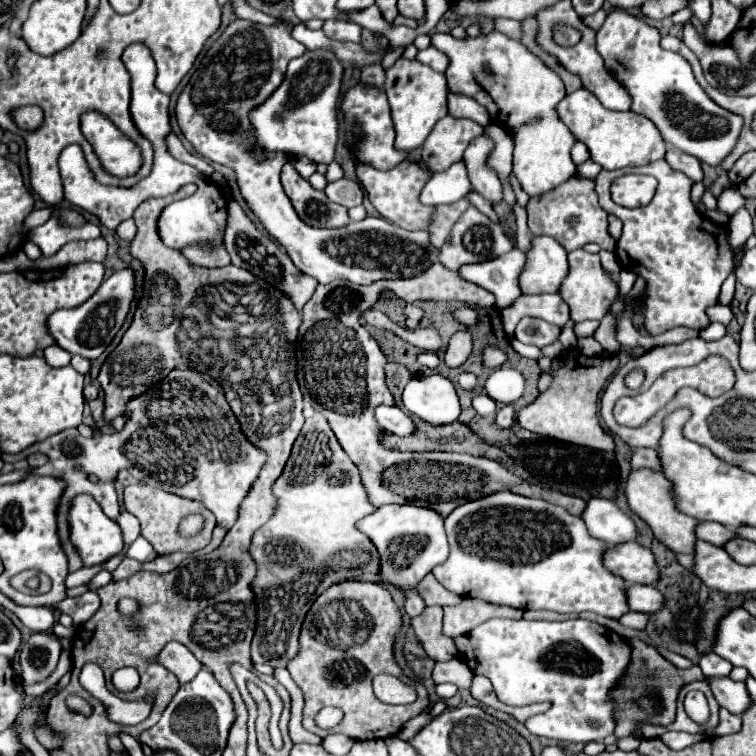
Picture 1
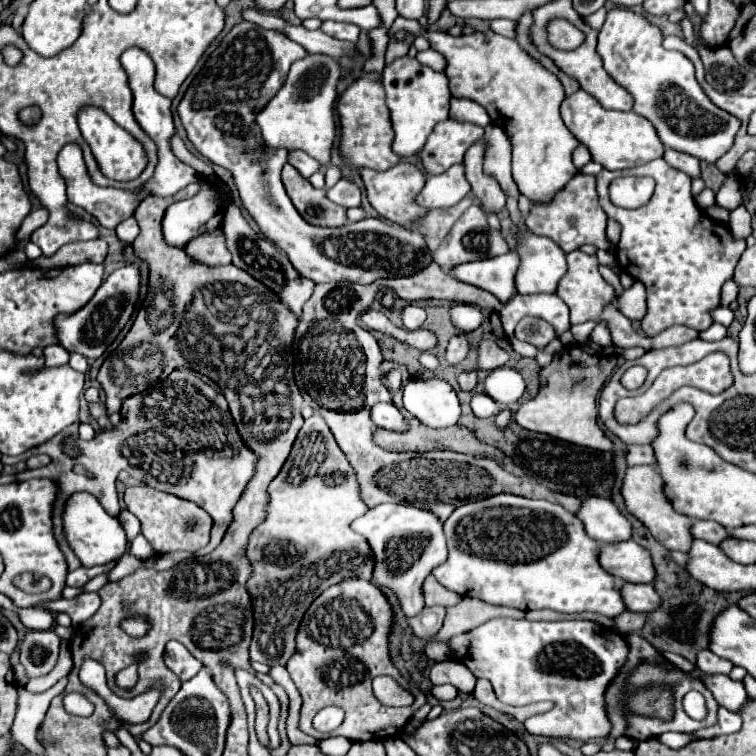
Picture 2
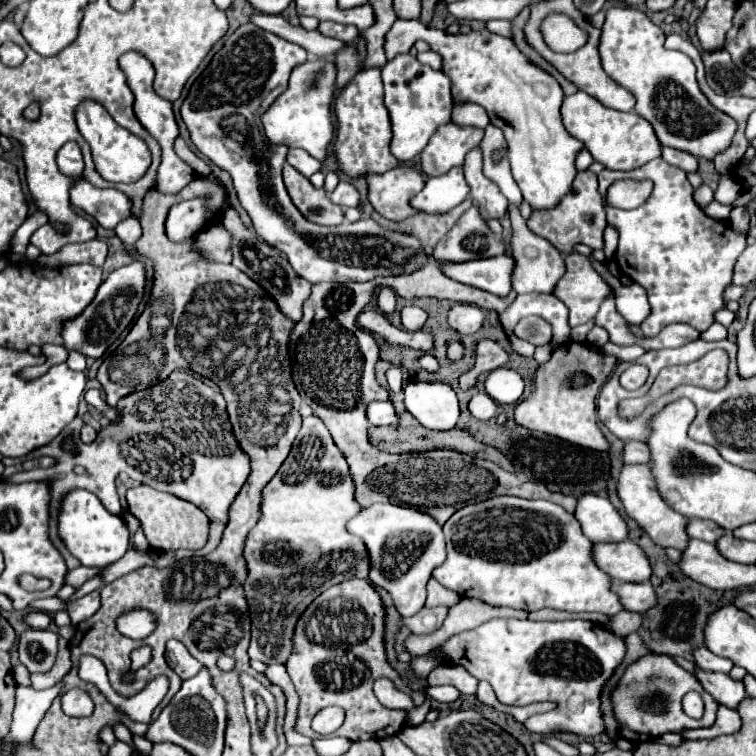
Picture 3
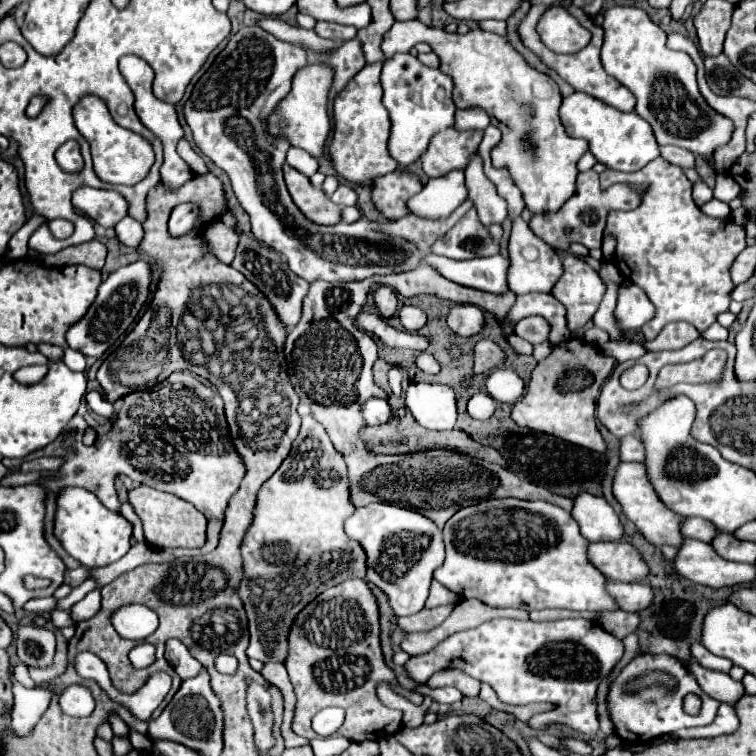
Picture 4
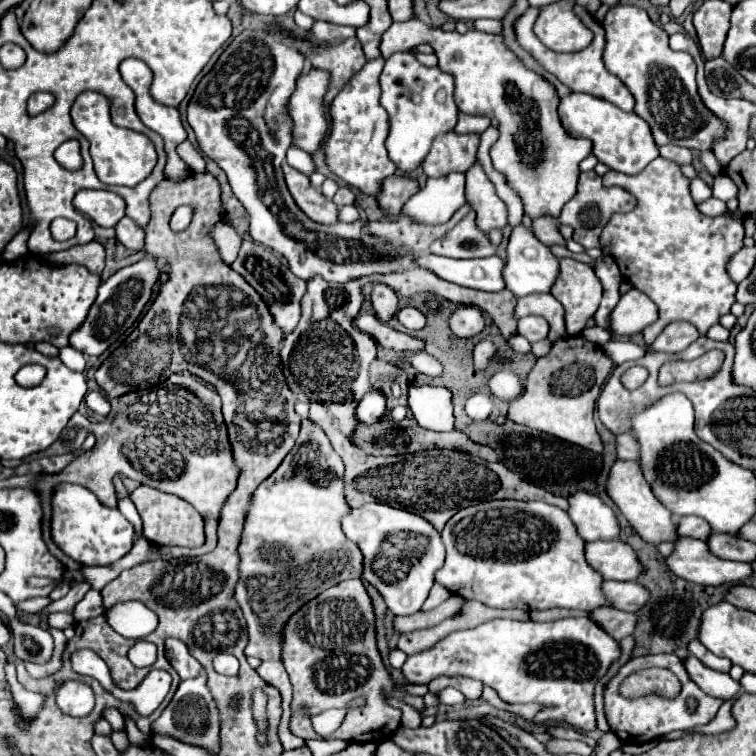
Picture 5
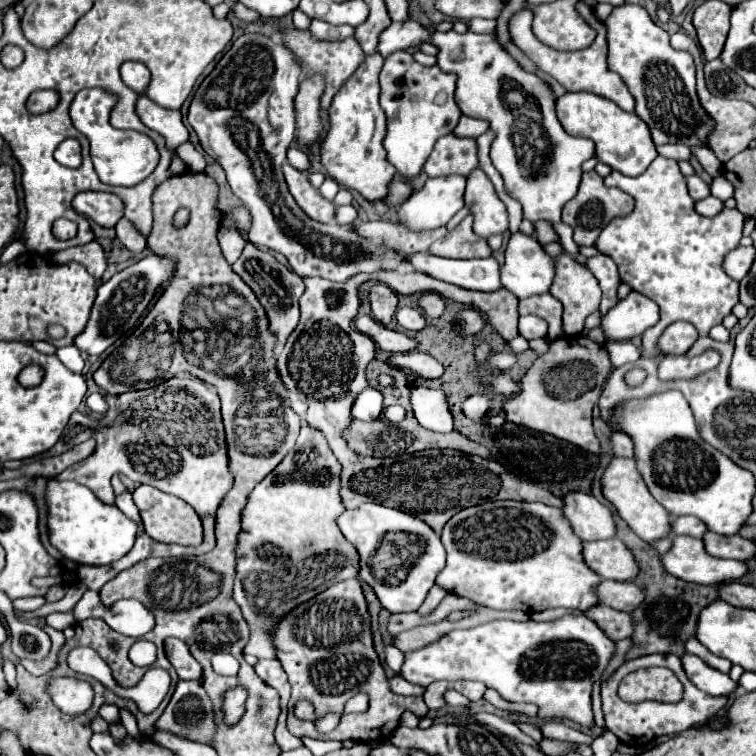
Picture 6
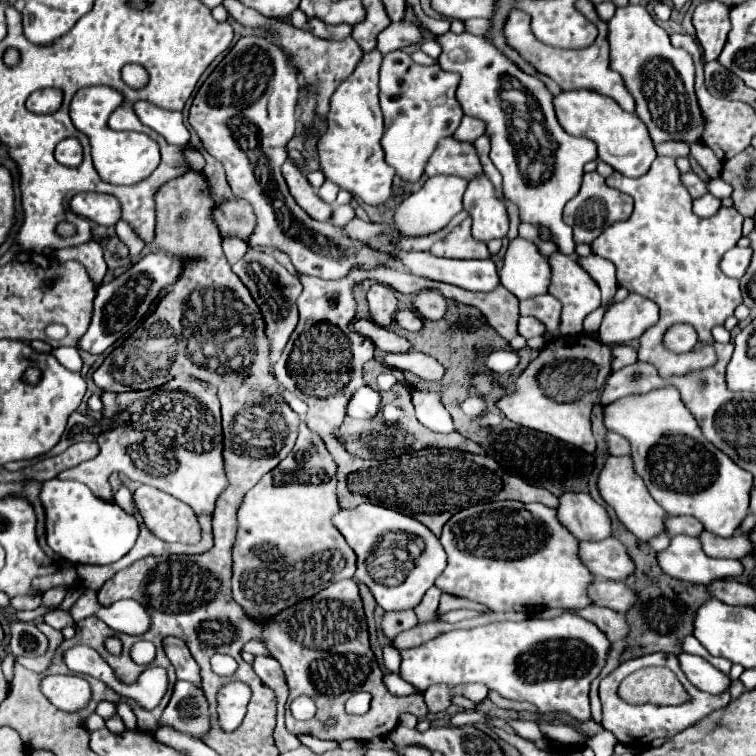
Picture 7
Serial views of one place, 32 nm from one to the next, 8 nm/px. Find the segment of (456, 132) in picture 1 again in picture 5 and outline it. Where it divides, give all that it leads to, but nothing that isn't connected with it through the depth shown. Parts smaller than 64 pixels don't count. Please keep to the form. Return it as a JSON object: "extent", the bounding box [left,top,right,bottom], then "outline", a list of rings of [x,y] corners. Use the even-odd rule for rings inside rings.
{"extent":[422,132,478,178],"outline":[[[446,132],[434,140],[432,152],[426,156],[422,168],[430,178],[452,172],[466,174],[476,164],[476,150],[478,136],[456,136],[456,132]]]}

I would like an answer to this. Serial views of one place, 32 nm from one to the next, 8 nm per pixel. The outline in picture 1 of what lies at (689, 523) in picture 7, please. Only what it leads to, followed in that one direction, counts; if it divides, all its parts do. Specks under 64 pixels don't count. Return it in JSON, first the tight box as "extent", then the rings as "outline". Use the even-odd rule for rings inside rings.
{"extent":[696,522,736,546],"outline":[[[698,522],[696,524],[696,538],[706,540],[706,542],[710,542],[714,546],[722,546],[726,540],[732,540],[736,536],[734,536],[732,530],[724,528],[718,522]]]}

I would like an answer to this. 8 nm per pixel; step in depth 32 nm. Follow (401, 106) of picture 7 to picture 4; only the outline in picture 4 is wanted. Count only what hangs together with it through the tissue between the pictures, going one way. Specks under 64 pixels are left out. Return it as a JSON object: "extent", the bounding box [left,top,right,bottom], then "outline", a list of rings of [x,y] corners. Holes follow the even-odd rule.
{"extent":[382,54,456,170],"outline":[[[396,54],[384,62],[382,68],[382,104],[390,114],[392,130],[388,138],[388,152],[402,170],[408,170],[422,158],[434,134],[454,126],[456,106],[452,100],[452,78],[438,68],[428,68],[412,54]]]}

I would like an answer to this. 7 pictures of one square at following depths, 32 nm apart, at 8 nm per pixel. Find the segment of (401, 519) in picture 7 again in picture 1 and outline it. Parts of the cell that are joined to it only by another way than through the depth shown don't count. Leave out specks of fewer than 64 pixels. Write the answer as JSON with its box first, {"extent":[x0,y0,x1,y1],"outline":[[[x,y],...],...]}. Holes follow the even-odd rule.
{"extent":[356,504,448,618],"outline":[[[386,504],[358,520],[356,528],[366,534],[376,546],[376,552],[380,556],[380,580],[404,592],[406,614],[410,618],[418,616],[426,606],[422,596],[418,594],[420,580],[428,572],[432,572],[434,566],[442,564],[448,558],[444,520],[436,512],[430,512],[430,508],[418,508],[412,504]]]}

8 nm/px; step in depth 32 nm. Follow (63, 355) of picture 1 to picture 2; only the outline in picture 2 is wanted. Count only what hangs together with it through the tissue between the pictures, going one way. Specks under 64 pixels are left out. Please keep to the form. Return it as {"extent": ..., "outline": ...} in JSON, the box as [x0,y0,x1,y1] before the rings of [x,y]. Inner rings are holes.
{"extent":[44,346,70,367],"outline":[[[46,346],[44,348],[44,367],[62,366],[68,362],[68,356],[70,356],[70,352],[62,346]]]}

